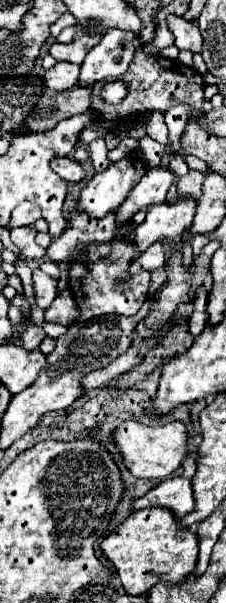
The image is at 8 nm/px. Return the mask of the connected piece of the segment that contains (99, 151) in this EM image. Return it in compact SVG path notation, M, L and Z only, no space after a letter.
M104 138L94 140L94 142L88 146L88 150L90 150L90 158L92 158L92 162L94 162L96 168L106 168L106 166L110 164L110 160L106 158L108 148L106 148L106 144L104 144Z

